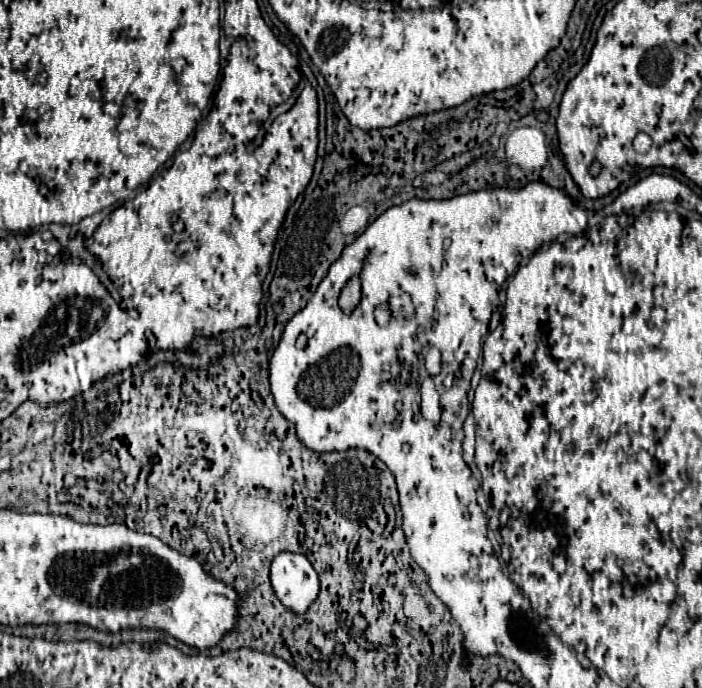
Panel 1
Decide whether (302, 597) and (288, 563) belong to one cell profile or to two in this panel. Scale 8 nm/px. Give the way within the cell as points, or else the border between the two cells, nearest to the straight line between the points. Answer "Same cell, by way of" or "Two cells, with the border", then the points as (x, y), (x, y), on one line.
Same cell, by way of (292, 580)

